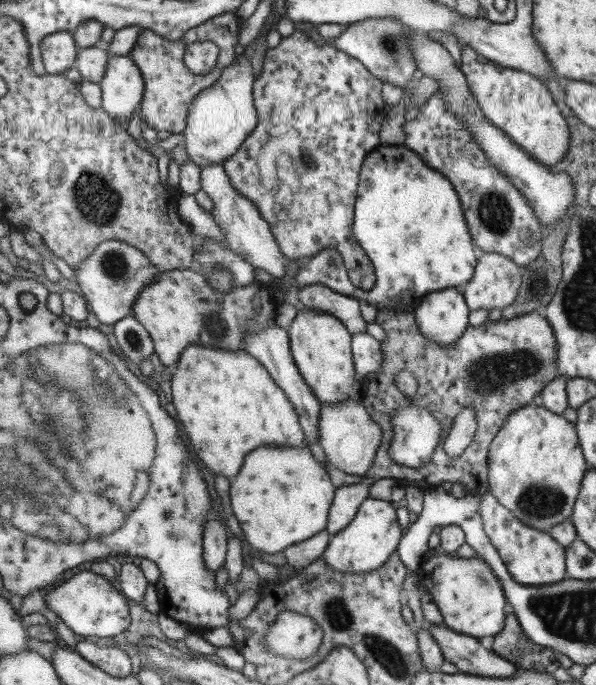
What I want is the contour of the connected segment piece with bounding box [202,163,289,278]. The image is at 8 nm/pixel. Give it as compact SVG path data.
M224 163L209 164L202 167L202 189L214 200L215 208L211 214L221 226L225 236L228 238L230 248L245 257L257 268L269 271L274 277L285 276L285 264L289 258L286 257L271 230L267 220L261 218L261 213L255 203L245 198L233 186L231 178L227 174Z

